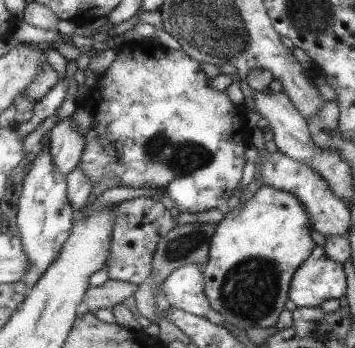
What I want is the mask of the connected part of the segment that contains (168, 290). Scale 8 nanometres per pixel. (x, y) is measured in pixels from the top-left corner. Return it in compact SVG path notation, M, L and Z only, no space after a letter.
M196 264L177 267L163 280L163 295L171 308L196 317L205 316L205 312L211 309L203 293L202 267Z

